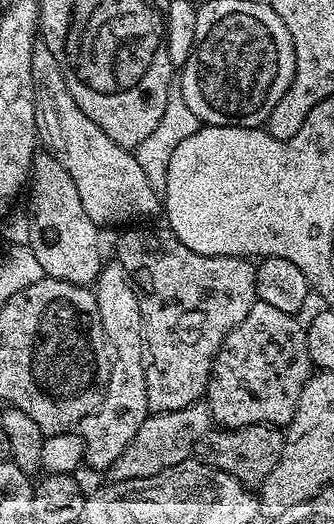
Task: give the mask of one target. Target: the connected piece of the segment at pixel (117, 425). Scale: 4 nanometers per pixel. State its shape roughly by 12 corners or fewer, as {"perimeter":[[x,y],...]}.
{"perimeter":[[123,263],[92,286],[111,354],[81,420],[84,464],[107,471],[151,415],[145,328]]}

